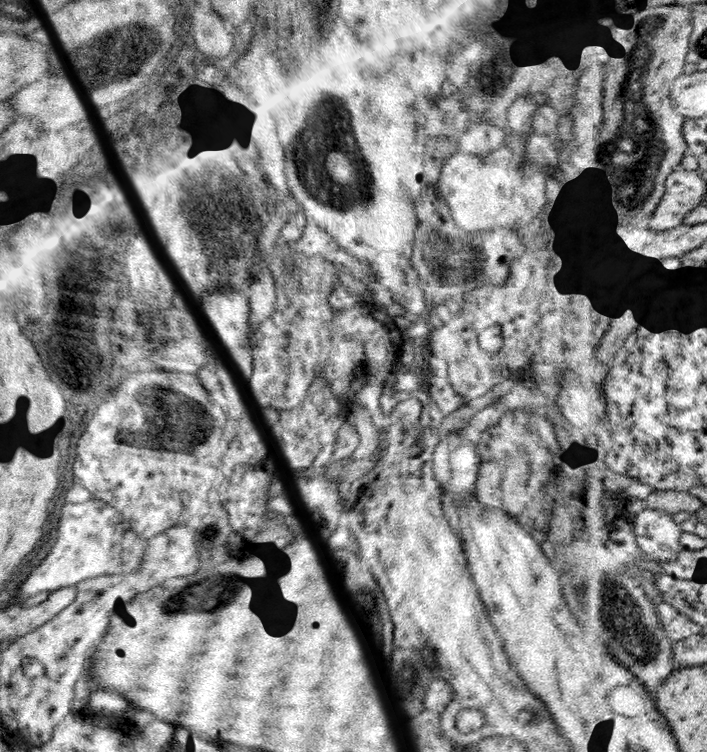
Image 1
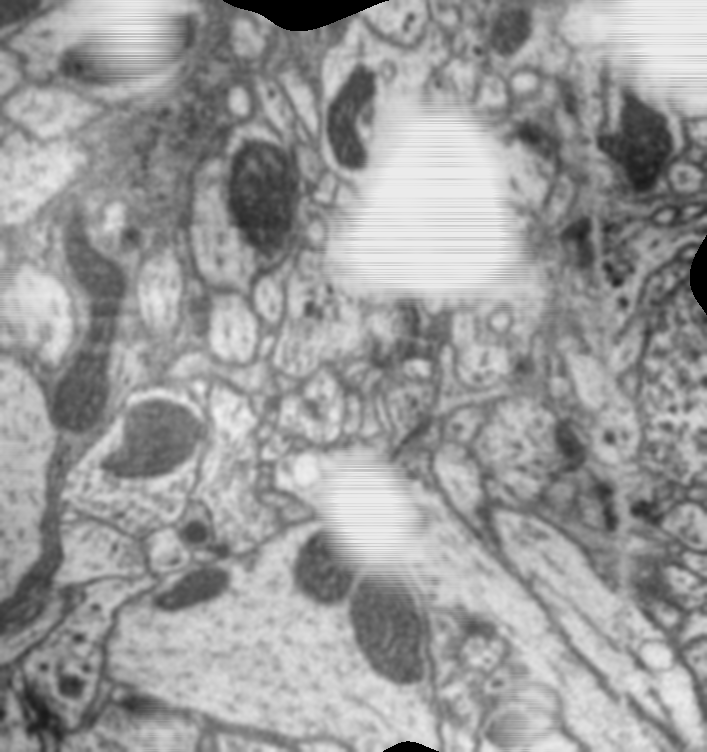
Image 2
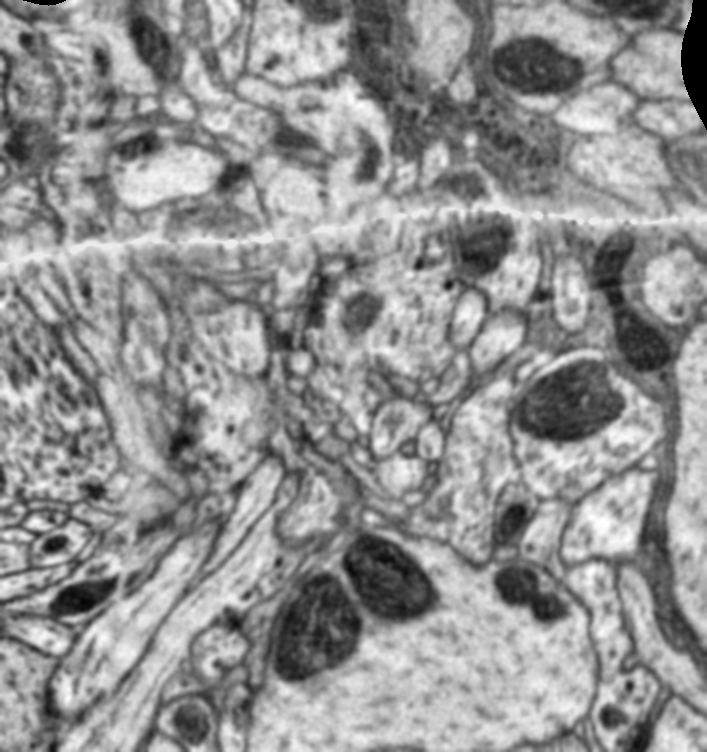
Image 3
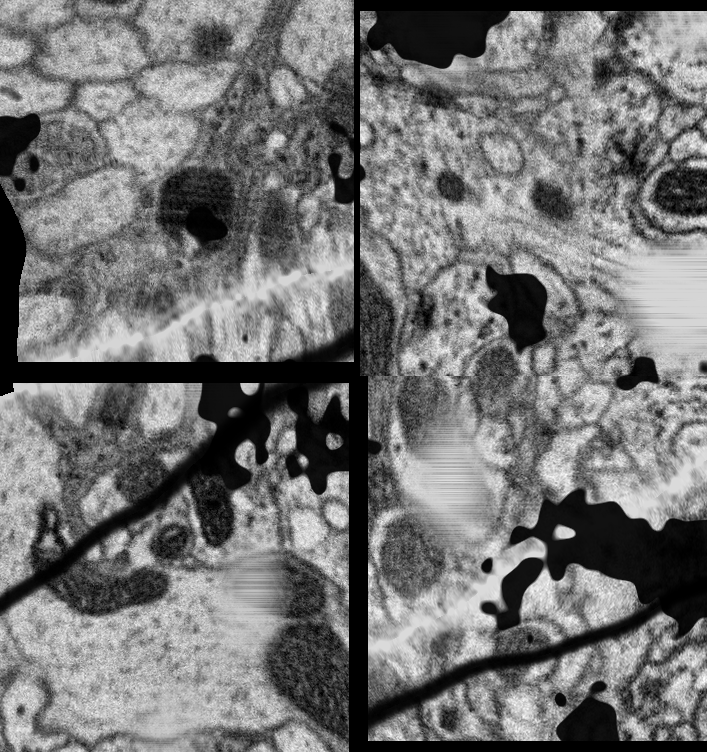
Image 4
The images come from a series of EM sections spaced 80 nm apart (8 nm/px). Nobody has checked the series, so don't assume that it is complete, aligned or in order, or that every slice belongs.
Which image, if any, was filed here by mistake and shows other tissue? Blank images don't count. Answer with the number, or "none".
none

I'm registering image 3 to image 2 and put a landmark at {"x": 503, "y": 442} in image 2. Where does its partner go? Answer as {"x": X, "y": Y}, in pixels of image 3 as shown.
{"x": 232, "y": 438}

